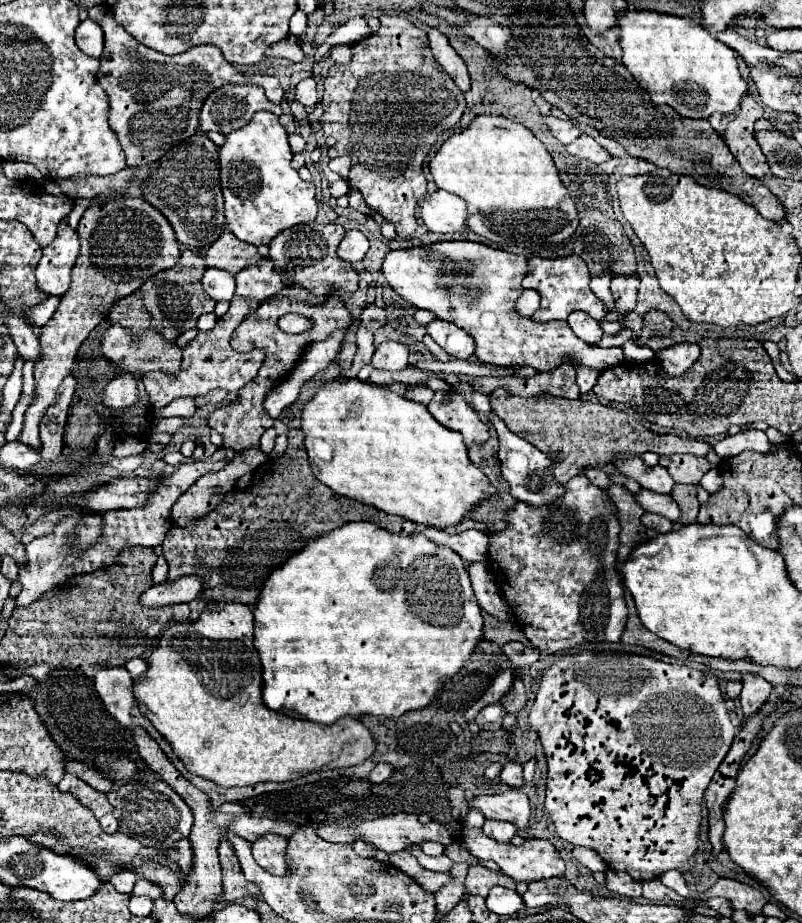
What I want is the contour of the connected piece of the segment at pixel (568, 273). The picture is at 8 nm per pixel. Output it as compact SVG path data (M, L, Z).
M530 256L528 266L528 274L522 280L522 288L534 288L542 298L540 308L532 314L532 320L536 320L536 322L566 320L568 314L572 314L576 310L588 312L594 320L604 318L602 300L598 300L594 296L594 292L590 290L590 272L582 258L566 256L566 258L548 259Z

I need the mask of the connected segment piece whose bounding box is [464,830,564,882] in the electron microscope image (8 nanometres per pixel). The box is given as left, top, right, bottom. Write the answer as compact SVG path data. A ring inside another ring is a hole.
M468 830L464 834L464 844L472 852L472 856L480 860L494 860L506 876L512 876L518 882L522 882L522 880L524 882L534 882L534 880L564 874L564 860L560 858L558 850L548 840L530 838L522 846L514 846L514 844L500 844L500 842L484 836L480 830Z

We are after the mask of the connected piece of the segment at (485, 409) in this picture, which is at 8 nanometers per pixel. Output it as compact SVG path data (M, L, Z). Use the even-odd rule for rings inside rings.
M474 392L472 402L474 402L474 410L476 410L482 418L488 418L490 414L494 414L494 412L492 412L492 408L490 408L490 404L488 404L488 398L486 398L486 396L482 396L482 394Z

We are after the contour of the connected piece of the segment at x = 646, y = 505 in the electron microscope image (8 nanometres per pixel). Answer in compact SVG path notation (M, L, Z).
M640 490L636 494L636 500L638 500L638 504L642 504L642 508L646 512L654 512L654 514L660 514L660 516L672 520L672 522L678 522L680 508L678 508L678 504L674 504L672 496L658 494L652 490Z

